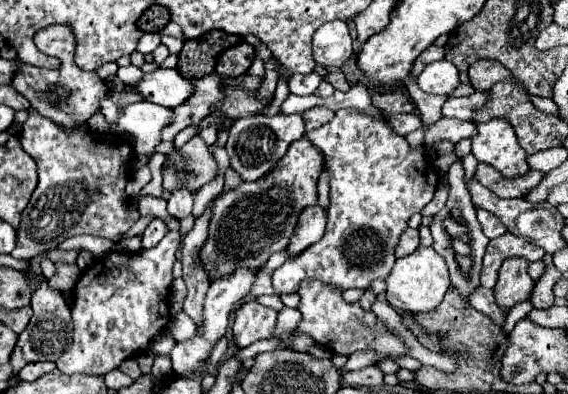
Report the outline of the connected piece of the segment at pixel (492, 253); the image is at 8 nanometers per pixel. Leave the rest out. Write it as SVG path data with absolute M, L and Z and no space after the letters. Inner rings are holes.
M505 234L501 238L489 240L487 244L487 252L483 258L483 270L481 270L481 286L483 288L493 288L497 284L497 272L499 266L505 258L509 256L523 256L523 250L541 250L541 246L535 246L531 242L527 242L521 236L513 236L513 234Z

